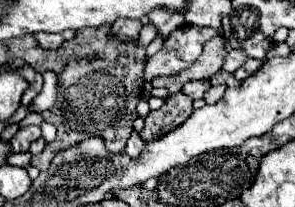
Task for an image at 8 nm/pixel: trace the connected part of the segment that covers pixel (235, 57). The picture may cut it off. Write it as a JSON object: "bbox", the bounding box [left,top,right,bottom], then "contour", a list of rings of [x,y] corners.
{"bbox":[223,49,247,73],"contour":[[[233,49],[233,51],[227,53],[227,59],[225,59],[225,63],[223,63],[223,69],[229,71],[229,73],[235,73],[235,71],[245,63],[245,59],[247,59],[245,51],[237,51],[237,49]]]}

